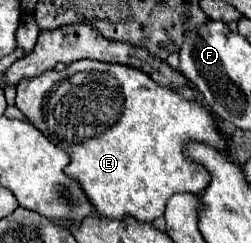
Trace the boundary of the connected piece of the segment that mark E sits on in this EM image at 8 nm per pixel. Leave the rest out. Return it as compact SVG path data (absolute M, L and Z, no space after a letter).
M80 60L80 62L72 62L66 70L62 72L56 72L56 70L50 70L50 72L44 72L32 80L22 80L18 86L16 86L16 108L20 112L26 114L26 118L40 130L44 132L44 136L58 144L68 156L70 156L70 164L66 166L66 174L76 178L86 196L92 200L92 204L96 206L96 212L104 218L126 218L126 216L132 216L134 220L138 222L152 222L156 220L158 216L164 214L164 206L166 206L166 200L176 194L176 192L192 192L192 194L202 194L202 190L210 184L210 174L208 170L202 166L202 164L196 164L192 160L186 160L184 158L184 146L188 140L196 140L196 142L204 142L208 146L218 146L220 150L226 150L228 148L228 138L224 138L218 130L218 120L214 116L214 112L210 108L206 108L206 104L202 102L196 102L196 100L184 100L180 98L180 94L176 94L174 90L170 88L164 88L160 84L156 84L146 72L140 72L138 68L128 68L124 64L104 64L104 62L96 62L96 60Z

